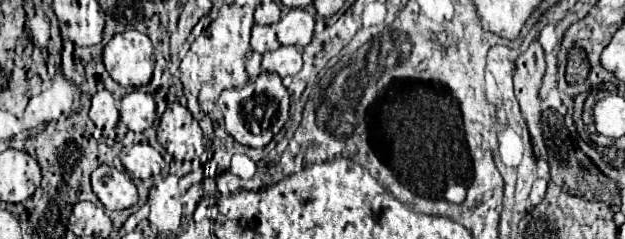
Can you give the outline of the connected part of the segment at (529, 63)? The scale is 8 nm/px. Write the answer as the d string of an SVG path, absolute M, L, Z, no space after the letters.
M533 40L529 48L515 60L515 96L521 104L521 112L527 120L533 144L539 146L541 158L547 158L543 138L541 138L541 128L539 128L539 86L541 78L545 74L545 58L543 58L543 48L539 40Z

